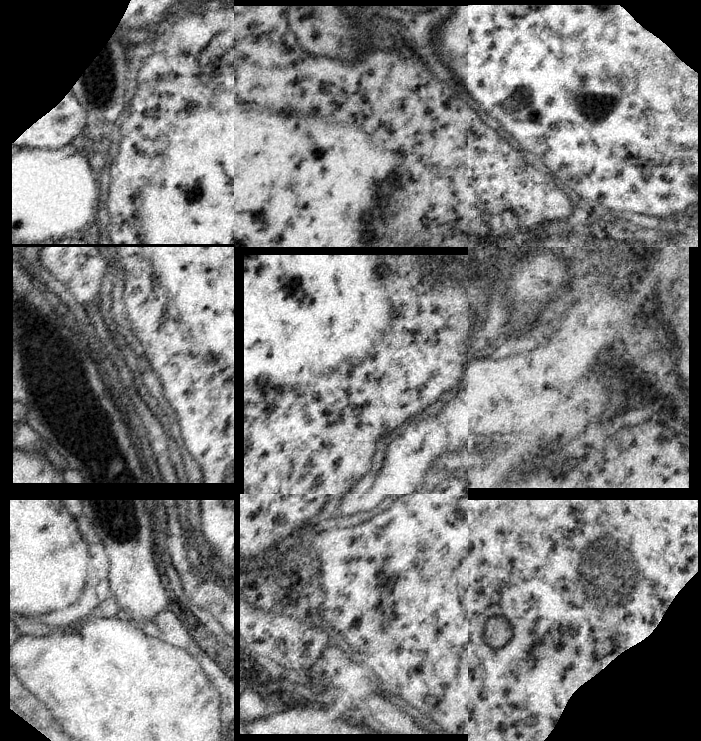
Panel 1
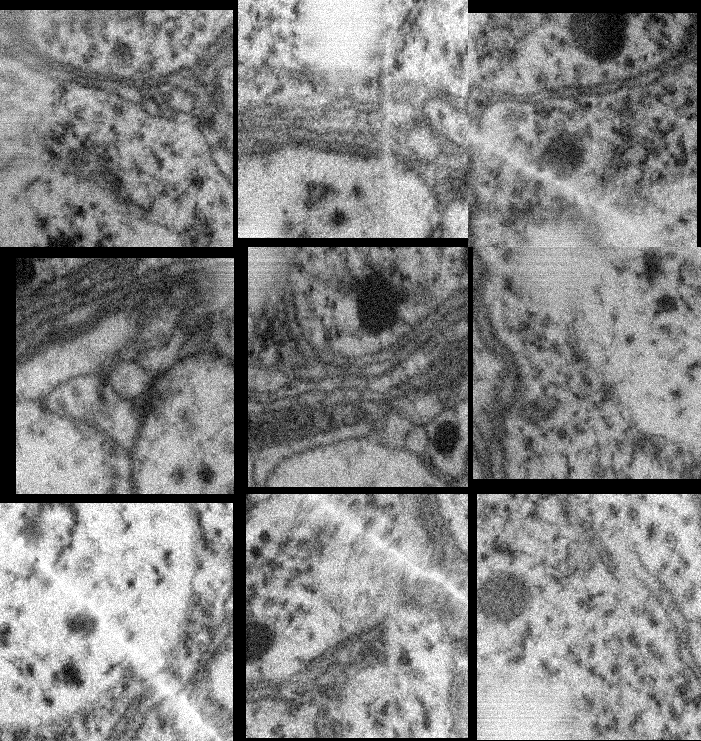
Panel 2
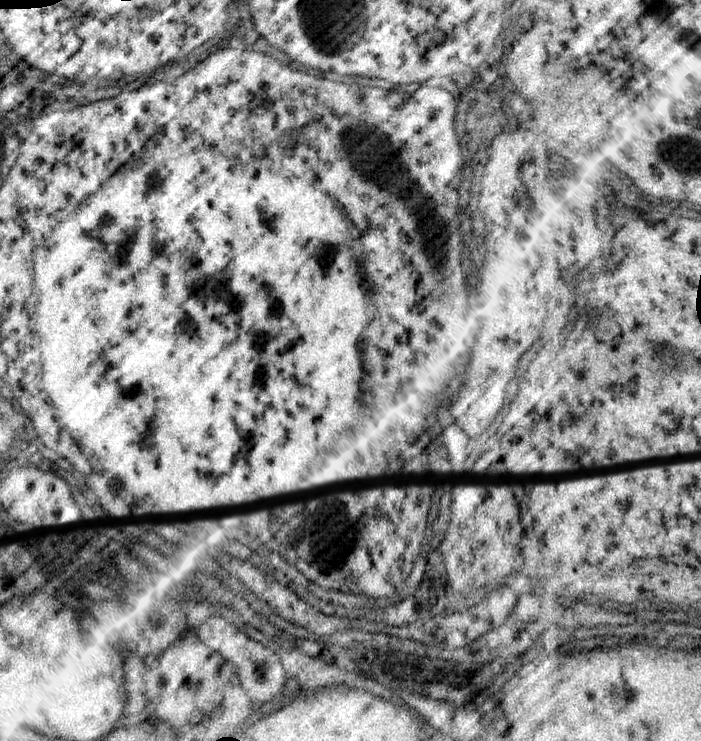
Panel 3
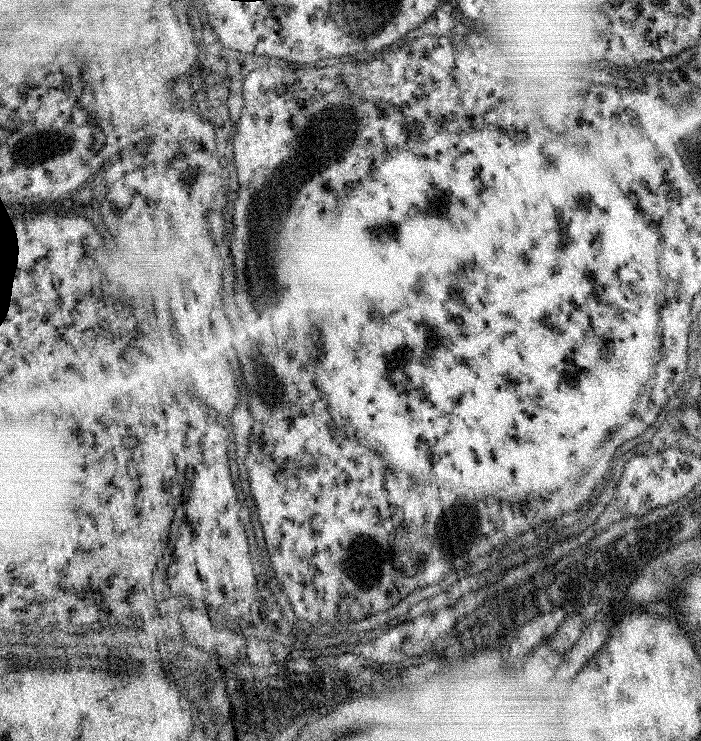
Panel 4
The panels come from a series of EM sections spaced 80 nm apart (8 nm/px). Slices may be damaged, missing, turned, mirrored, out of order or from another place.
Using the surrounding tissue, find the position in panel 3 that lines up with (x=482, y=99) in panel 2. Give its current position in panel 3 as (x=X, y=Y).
(x=448, y=93)

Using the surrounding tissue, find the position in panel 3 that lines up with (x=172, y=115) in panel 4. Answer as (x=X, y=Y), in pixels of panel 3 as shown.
(x=530, y=131)

